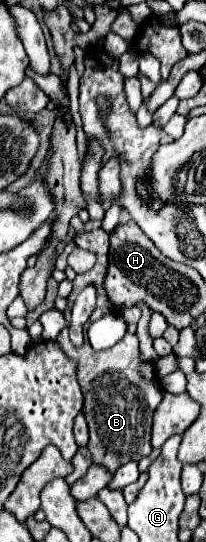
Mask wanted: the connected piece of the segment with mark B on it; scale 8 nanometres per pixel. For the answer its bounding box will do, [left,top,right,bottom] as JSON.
[57,329,163,473]

